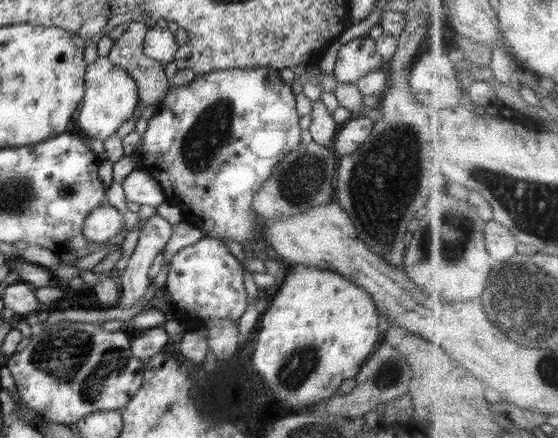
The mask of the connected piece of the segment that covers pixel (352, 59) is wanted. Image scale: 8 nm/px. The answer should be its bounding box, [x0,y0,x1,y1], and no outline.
[333,36,387,84]

